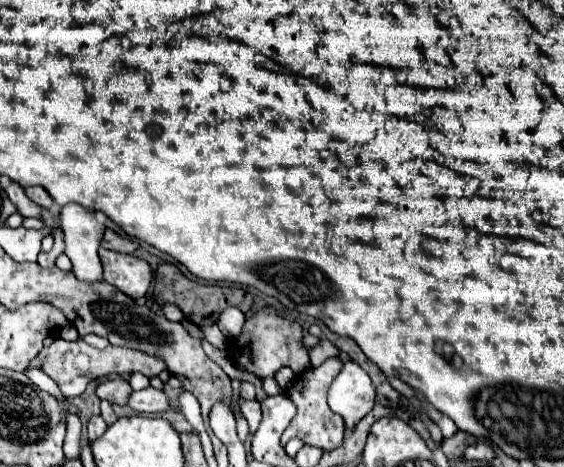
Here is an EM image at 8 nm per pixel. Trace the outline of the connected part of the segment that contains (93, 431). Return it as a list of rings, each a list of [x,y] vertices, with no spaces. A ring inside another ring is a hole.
[[[92,416],[88,422],[88,440],[94,442],[96,438],[100,438],[106,432],[106,424],[102,420],[102,416]]]

